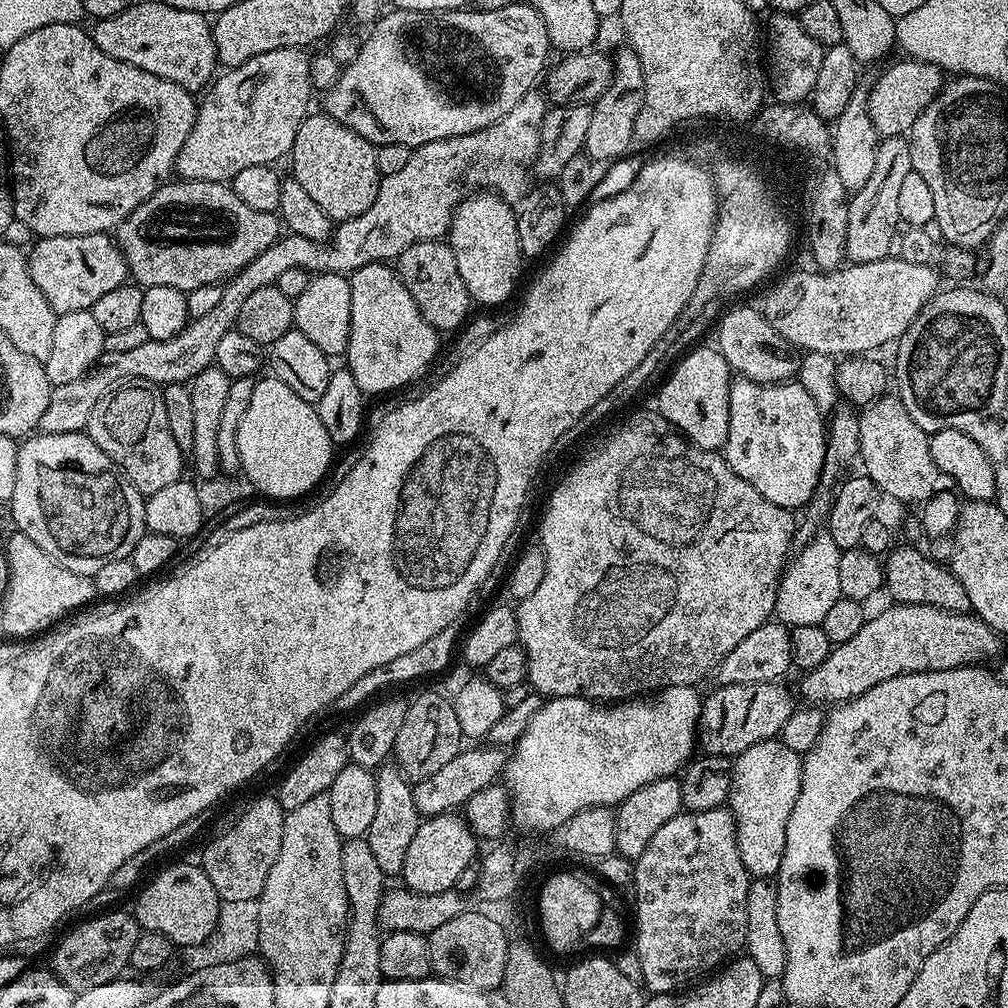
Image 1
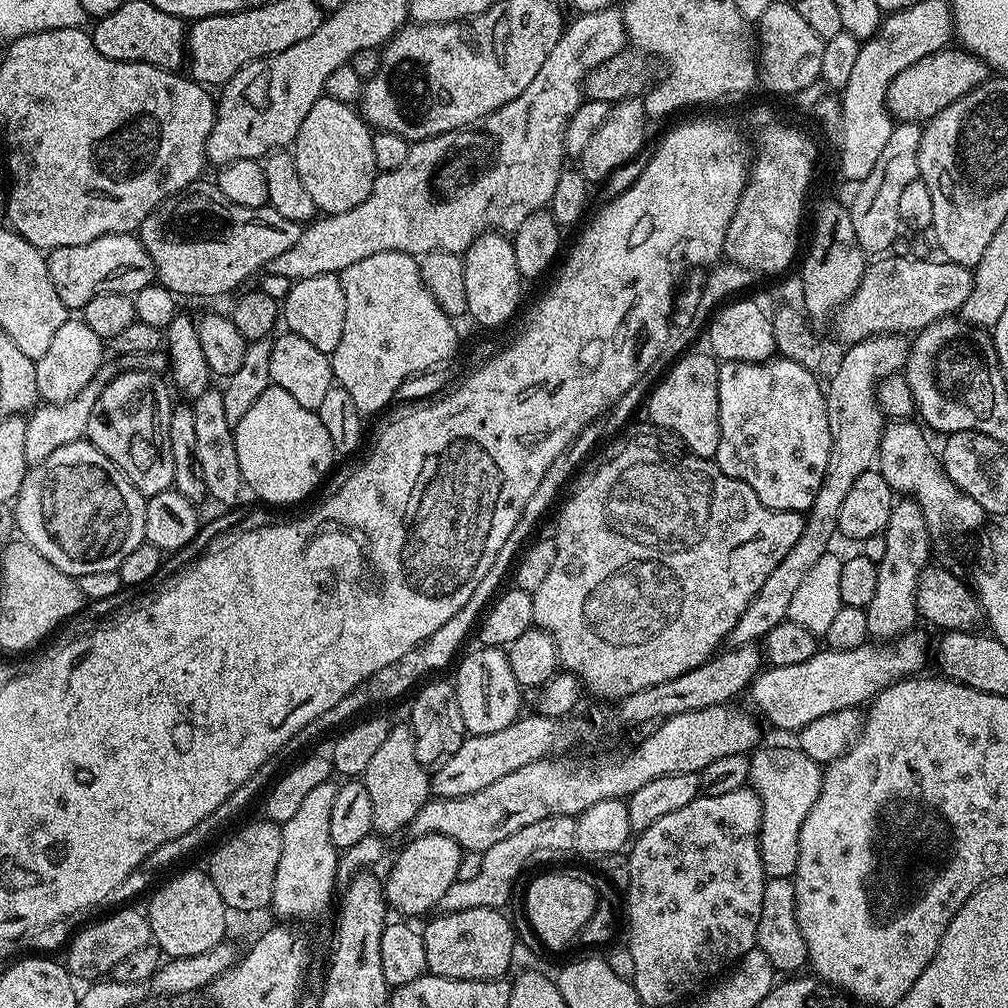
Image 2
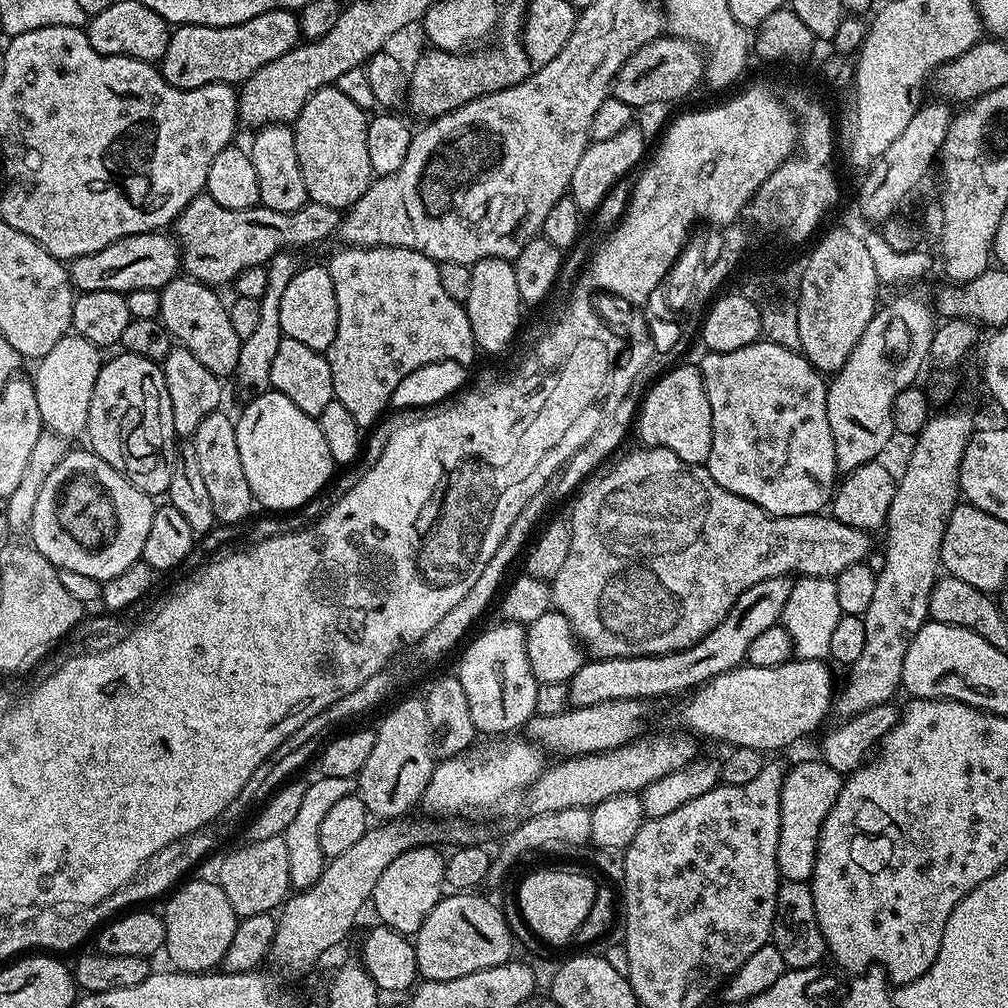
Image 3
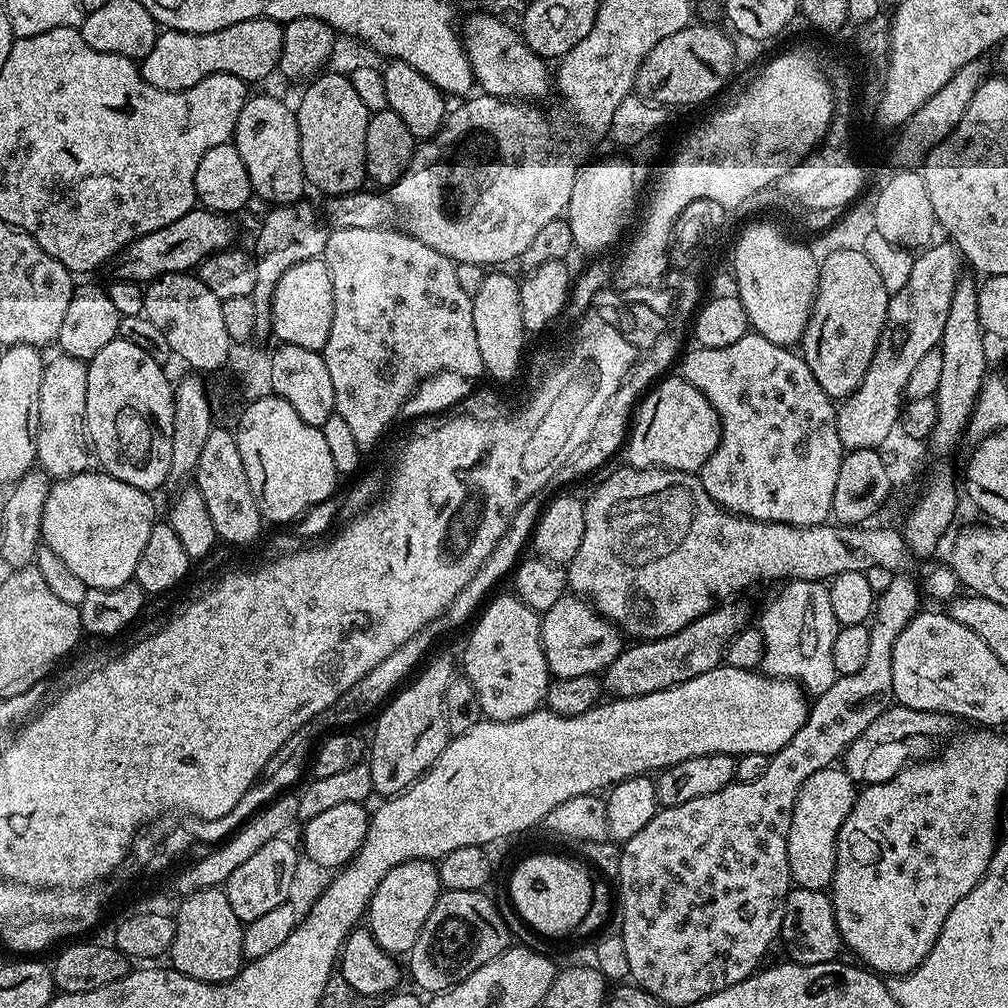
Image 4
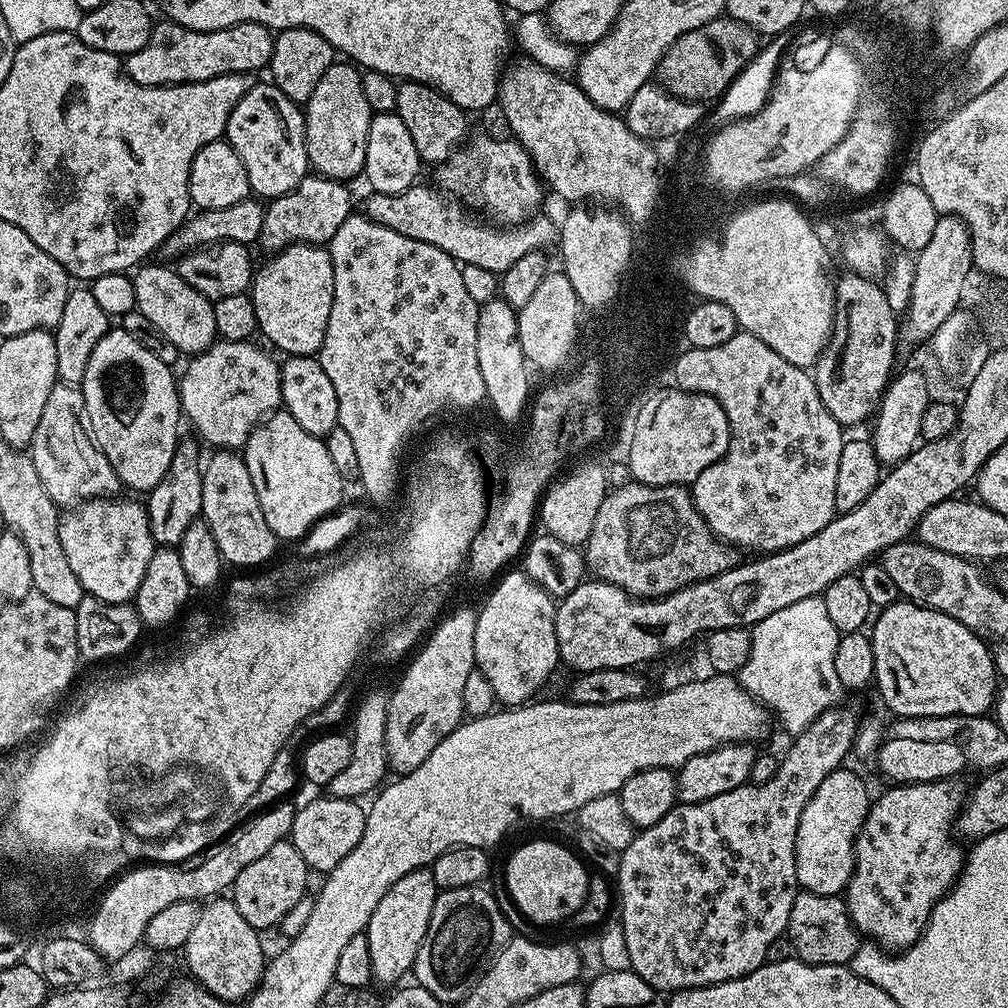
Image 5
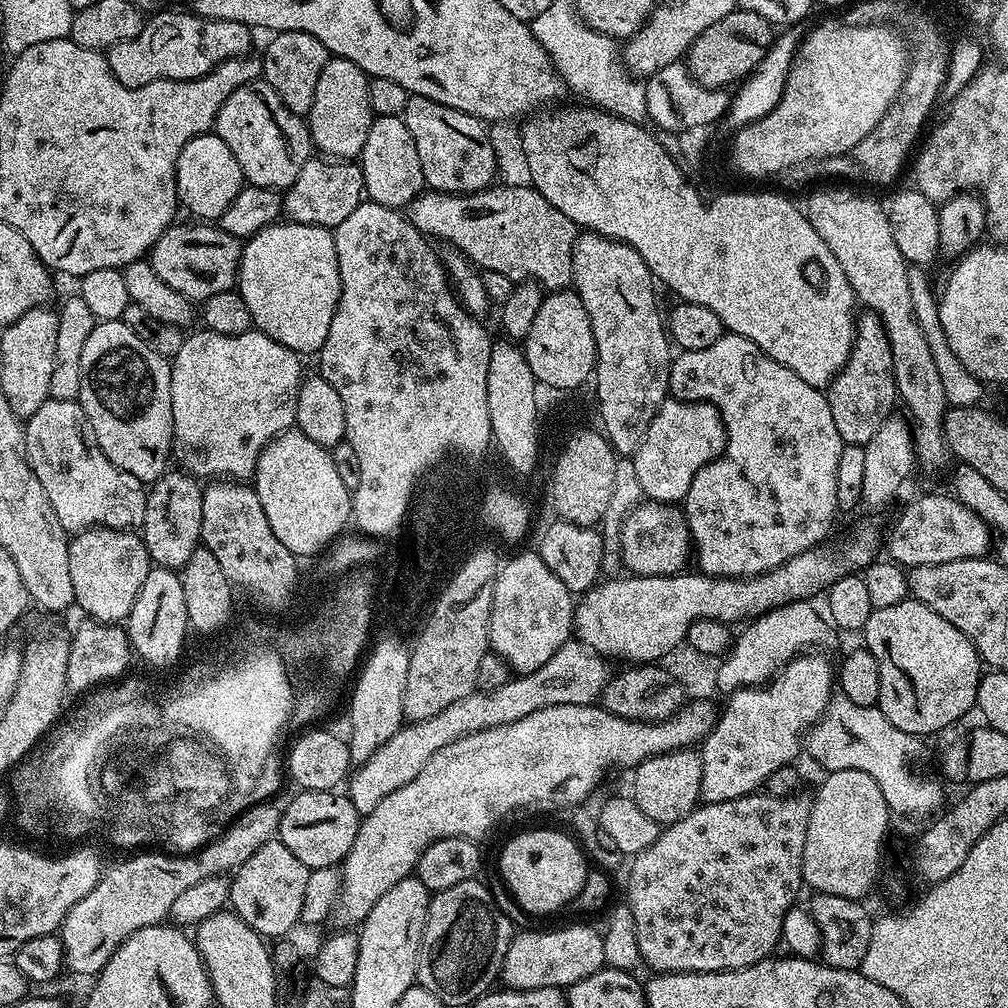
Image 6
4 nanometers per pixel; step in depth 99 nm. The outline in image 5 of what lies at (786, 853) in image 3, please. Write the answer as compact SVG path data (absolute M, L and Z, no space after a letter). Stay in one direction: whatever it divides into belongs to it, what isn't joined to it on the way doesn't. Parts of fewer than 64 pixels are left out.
M841 766L831 772L802 810L796 839L796 882L803 891L840 896L856 870L856 836L868 816L870 795L863 778L846 769Z

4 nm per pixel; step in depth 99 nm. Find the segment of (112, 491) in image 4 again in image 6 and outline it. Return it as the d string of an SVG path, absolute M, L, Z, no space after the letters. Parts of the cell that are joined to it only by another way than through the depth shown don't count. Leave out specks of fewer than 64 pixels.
M88 528L77 532L69 539L70 579L74 582L74 601L85 613L85 617L101 620L103 624L120 624L127 621L130 610L134 606L134 598L138 598L138 590L142 590L142 582L146 582L146 574L150 567L148 551L143 539L135 531L122 528Z

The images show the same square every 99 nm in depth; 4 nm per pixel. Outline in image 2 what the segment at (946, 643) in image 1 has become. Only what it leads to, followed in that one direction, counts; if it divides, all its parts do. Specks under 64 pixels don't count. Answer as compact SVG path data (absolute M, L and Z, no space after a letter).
M920 630L905 632L891 644L869 642L858 646L858 650L818 650L814 654L814 658L806 658L806 662L798 662L798 666L765 667L752 681L750 695L752 694L753 706L751 705L751 707L761 717L764 715L774 727L792 734L804 728L814 719L821 718L822 715L847 708L859 709L861 706L867 705L881 690L890 687L891 684L923 673L925 671L925 669L923 670L924 663L927 662L928 656L930 660L928 640L920 633Z

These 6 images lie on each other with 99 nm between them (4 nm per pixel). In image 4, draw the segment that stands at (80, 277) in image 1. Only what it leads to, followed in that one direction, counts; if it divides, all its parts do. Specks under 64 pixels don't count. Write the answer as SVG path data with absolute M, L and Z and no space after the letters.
M197 206L182 218L154 230L134 242L130 242L111 261L112 276L117 280L135 280L151 282L159 276L169 276L175 272L187 273L199 269L200 264L215 252L223 252L237 243L233 217L223 212L210 212L203 206Z

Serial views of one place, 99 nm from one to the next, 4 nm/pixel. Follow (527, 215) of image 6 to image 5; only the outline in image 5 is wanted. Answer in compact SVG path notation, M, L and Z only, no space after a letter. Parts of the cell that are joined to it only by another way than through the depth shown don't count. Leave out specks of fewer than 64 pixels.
M424 182L413 184L411 188L402 190L402 194L378 194L369 191L367 195L362 212L369 220L382 226L390 226L390 230L398 230L398 234L414 238L414 242L438 246L438 250L442 250L451 260L461 265L482 266L482 270L497 274L510 270L510 266L514 266L514 262L518 262L518 258L523 258L526 254L548 250L558 240L557 221L552 221L548 216L537 214L519 224L497 226L473 214L455 199L447 195L444 197L442 193L427 188Z

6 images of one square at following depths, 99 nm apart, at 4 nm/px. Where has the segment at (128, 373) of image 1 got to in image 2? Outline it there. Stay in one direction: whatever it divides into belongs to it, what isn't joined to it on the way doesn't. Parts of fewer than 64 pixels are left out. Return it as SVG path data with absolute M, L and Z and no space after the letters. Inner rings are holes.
M619 7L598 10L597 12L586 12L577 15L575 18L577 20L573 24L571 21L565 27L562 38L558 38L558 46L554 46L554 50L550 50L550 55L546 57L546 63L543 64L542 70L538 70L538 74L534 74L534 82L530 82L530 86L526 86L526 90L522 90L522 94L518 94L518 98L514 98L514 102L506 102L506 106L494 110L486 119L475 126L450 130L446 134L438 134L425 140L415 141L408 149L406 162L402 162L402 166L398 166L398 170L380 172L377 175L366 202L358 202L358 206L354 206L354 210L342 210L342 214L334 214L333 216L324 214L313 219L301 231L298 242L294 242L294 246L290 246L290 250L283 251L282 254L278 254L278 258L270 261L266 267L267 271L277 272L295 282L302 278L314 278L314 274L330 274L331 272L339 274L346 270L346 266L354 266L354 262L362 262L362 258L370 258L370 254L405 252L417 258L423 258L428 252L462 254L483 232L499 230L504 234L514 234L518 230L518 226L522 226L522 222L526 222L526 218L530 218L530 214L547 209L552 203L554 186L558 186L558 178L566 168L564 160L566 161L568 123L572 121L572 115L575 114L578 106L585 99L582 87L584 79L602 62L606 62L606 58L614 58L614 54L625 51L626 45L629 43L628 31L624 25L624 14ZM163 351L147 352L141 356L121 356L119 359L112 358L101 366L98 374L94 374L94 378L90 378L90 382L86 386L82 386L82 390L78 390L78 394L74 394L74 398L70 398L61 404L44 402L39 406L33 407L26 416L26 458L29 465L41 464L46 457L54 454L54 450L58 450L58 446L66 446L75 440L85 439L88 431L88 423L90 422L90 414L94 410L94 402L98 402L102 390L106 390L108 383L122 369L140 369L146 372L160 374L165 371L165 368L166 356Z

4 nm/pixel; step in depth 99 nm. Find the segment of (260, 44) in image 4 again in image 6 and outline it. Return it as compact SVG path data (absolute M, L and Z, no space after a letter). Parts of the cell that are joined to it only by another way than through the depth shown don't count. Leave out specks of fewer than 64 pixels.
M191 10L160 12L153 20L149 19L145 23L144 28L137 36L126 42L118 42L113 48L107 49L106 55L114 78L118 78L118 82L122 82L122 86L141 88L150 82L159 80L197 80L202 78L206 74L216 71L219 64L230 58L249 55L253 51L252 36L254 36L253 29L242 22L211 20L205 16L198 16Z

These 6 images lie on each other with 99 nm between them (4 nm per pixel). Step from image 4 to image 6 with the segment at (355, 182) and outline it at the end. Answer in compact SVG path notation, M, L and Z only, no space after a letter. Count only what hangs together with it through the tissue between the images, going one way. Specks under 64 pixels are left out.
M332 56L318 74L318 86L314 90L314 106L310 106L306 123L312 143L325 157L355 161L362 146L366 146L366 134L370 134L373 122L369 77L354 62L341 56Z

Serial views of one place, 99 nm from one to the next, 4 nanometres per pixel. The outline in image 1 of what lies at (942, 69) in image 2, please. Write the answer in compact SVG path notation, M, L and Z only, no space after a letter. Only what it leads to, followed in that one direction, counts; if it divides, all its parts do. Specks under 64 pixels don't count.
M900 58L897 64L890 65L873 84L870 84L868 91L868 113L870 114L870 122L874 122L874 130L877 137L908 136L918 122L922 110L926 110L926 106L930 106L930 102L940 93L945 83L945 73L938 66L934 66L930 62Z

